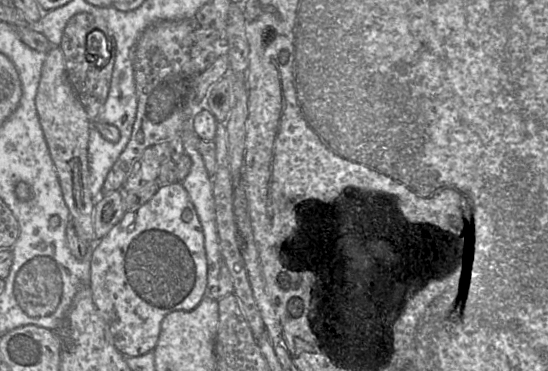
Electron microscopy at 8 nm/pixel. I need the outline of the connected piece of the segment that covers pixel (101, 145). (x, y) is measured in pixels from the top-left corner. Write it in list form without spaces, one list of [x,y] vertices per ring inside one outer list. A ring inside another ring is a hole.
[[[93,126],[89,133],[88,155],[90,169],[90,189],[95,199],[100,198],[104,181],[119,155],[127,144],[105,139]]]

